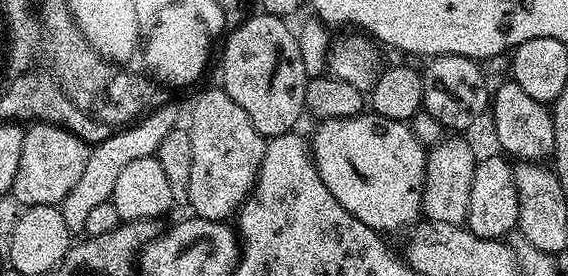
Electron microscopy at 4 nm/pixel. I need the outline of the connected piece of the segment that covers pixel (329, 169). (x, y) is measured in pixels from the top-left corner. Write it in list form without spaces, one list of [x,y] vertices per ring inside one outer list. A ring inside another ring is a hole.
[[[364,111],[358,117],[332,119],[317,126],[314,138],[308,144],[324,187],[360,223],[389,235],[397,229],[409,230],[422,217],[422,186],[426,183],[427,150],[417,141],[411,126],[405,121],[393,121],[373,111]]]

